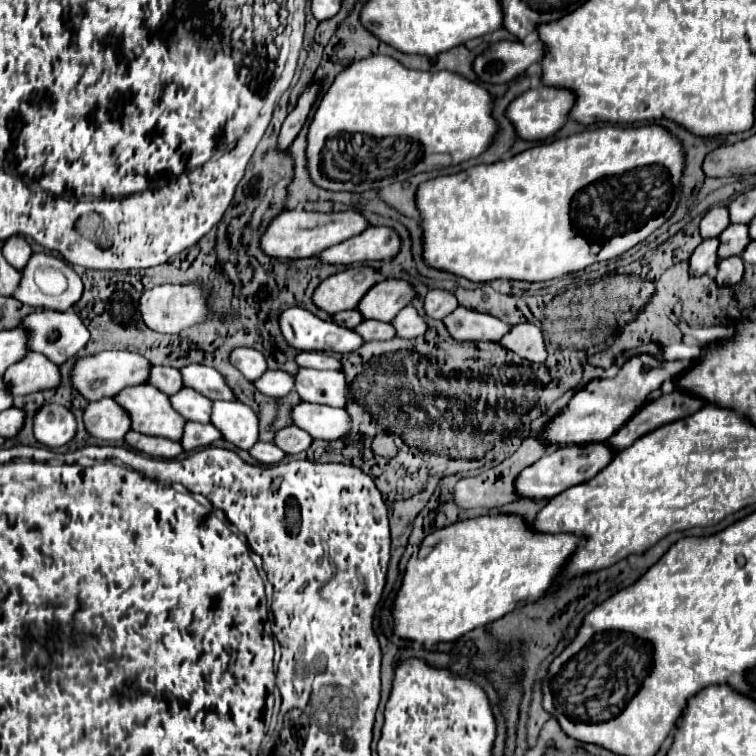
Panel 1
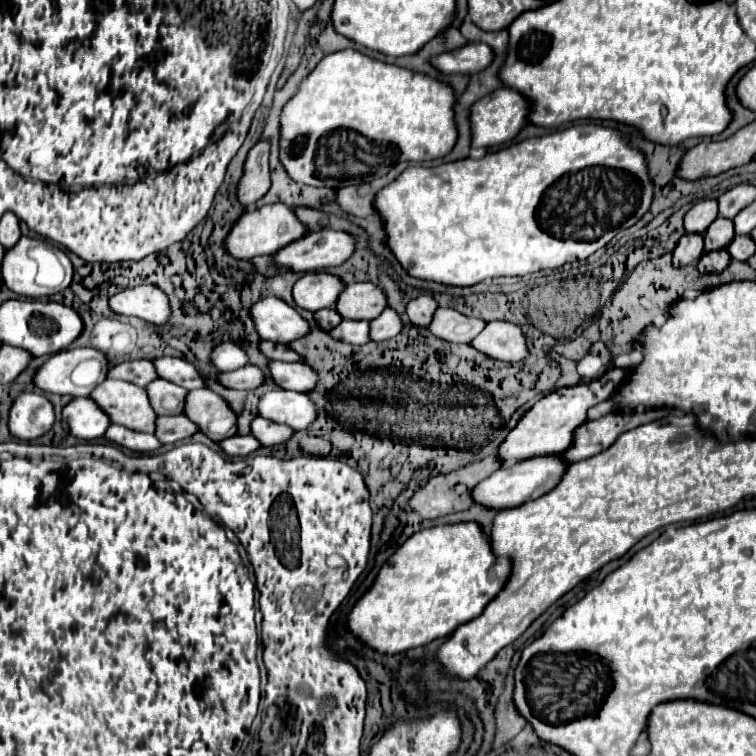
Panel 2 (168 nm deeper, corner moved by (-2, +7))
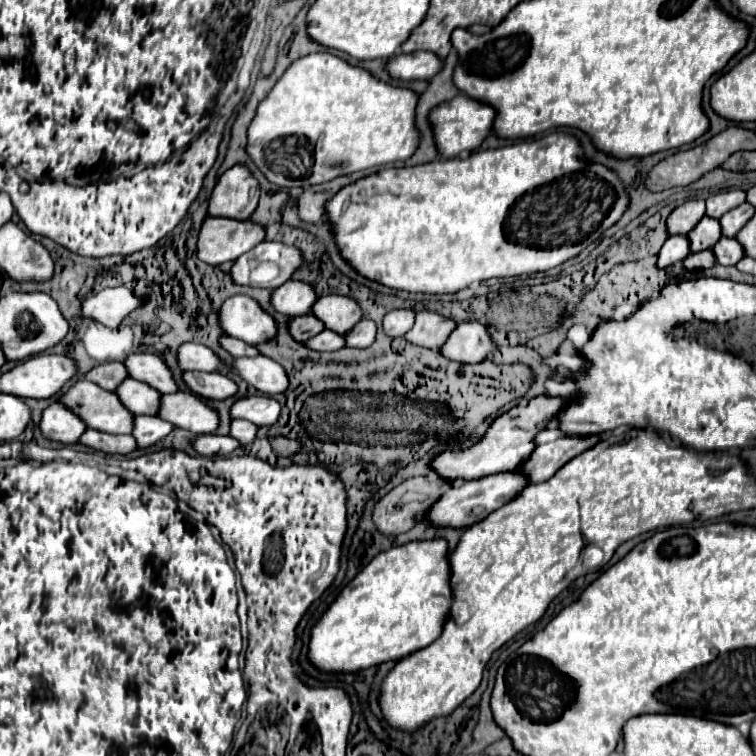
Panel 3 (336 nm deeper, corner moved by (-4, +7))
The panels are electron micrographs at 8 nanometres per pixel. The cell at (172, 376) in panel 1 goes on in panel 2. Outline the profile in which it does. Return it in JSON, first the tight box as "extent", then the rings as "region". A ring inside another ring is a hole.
{"extent":[109,359,159,387],"region":[[[139,359],[139,361],[125,361],[115,365],[109,371],[111,379],[123,379],[123,381],[131,381],[139,387],[147,387],[153,379],[159,379],[157,369],[153,367],[153,361],[147,359]]]}

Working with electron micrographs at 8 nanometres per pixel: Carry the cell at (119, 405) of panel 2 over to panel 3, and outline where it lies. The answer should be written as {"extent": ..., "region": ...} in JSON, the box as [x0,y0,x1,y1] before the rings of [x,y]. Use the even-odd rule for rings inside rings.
{"extent":[59,379,133,433],"region":[[[79,379],[59,397],[59,403],[71,407],[87,427],[107,433],[131,433],[133,415],[123,407],[115,393],[105,391],[95,383]]]}

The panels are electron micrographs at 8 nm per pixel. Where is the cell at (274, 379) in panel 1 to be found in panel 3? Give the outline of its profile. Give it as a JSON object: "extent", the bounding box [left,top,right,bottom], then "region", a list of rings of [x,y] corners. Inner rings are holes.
{"extent":[183,371,237,399],"region":[[[183,371],[183,383],[201,399],[227,399],[235,395],[237,385],[229,377],[219,373],[203,373],[203,371]]]}

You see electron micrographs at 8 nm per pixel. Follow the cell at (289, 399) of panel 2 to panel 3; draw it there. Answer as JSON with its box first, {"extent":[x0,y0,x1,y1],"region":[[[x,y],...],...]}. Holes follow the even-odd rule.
{"extent":[229,395,281,427],"region":[[[265,395],[241,397],[229,407],[231,419],[245,419],[245,421],[255,423],[257,427],[273,425],[279,417],[279,411],[281,411],[279,403]]]}

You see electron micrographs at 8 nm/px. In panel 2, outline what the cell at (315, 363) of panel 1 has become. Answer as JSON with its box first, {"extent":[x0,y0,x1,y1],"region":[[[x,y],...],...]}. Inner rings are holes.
{"extent":[261,341,303,361],"region":[[[261,341],[261,351],[273,359],[273,361],[303,361],[303,355],[297,355],[297,351],[289,349],[283,343],[273,343],[273,341]]]}

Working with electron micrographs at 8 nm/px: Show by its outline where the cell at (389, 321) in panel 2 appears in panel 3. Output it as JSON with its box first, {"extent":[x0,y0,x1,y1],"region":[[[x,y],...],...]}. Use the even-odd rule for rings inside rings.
{"extent":[345,319,377,349],"region":[[[361,319],[351,331],[347,331],[345,347],[355,347],[355,349],[369,347],[375,341],[375,333],[377,333],[377,325],[369,319]]]}

